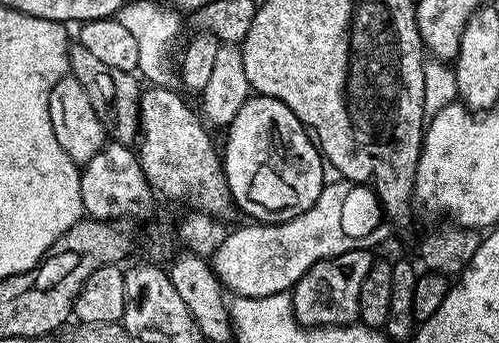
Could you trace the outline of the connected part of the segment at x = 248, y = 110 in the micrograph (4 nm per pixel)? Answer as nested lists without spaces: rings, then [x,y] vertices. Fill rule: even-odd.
[[[250,95],[224,136],[225,180],[234,205],[242,208],[250,221],[282,224],[306,212],[319,198],[327,183],[326,165],[305,123],[295,118],[283,102],[270,96]]]

